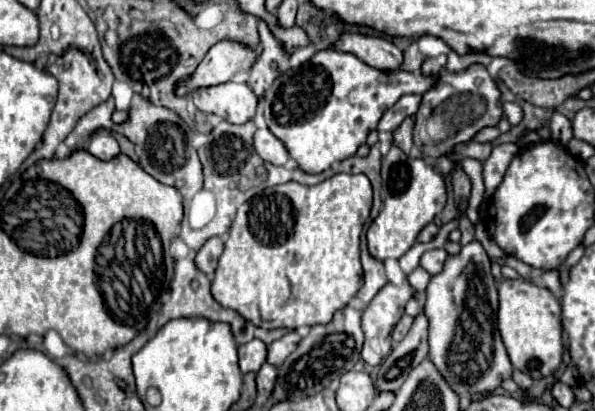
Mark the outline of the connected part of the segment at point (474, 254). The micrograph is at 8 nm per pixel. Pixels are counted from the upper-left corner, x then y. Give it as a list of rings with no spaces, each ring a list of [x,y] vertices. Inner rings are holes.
[[[478,241],[462,245],[460,253],[448,255],[442,273],[434,275],[424,291],[424,315],[428,317],[428,345],[434,365],[458,395],[478,395],[494,391],[502,379],[512,377],[512,363],[498,331],[498,291],[490,273],[490,259]]]

